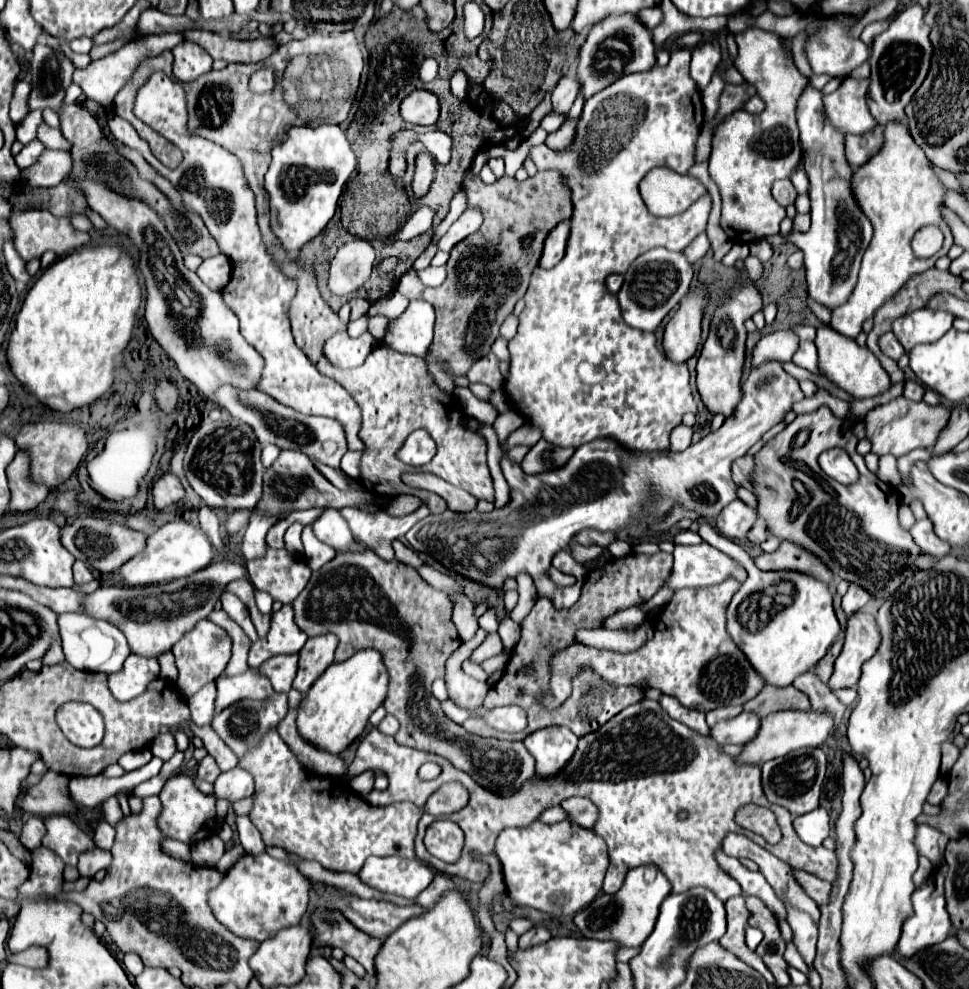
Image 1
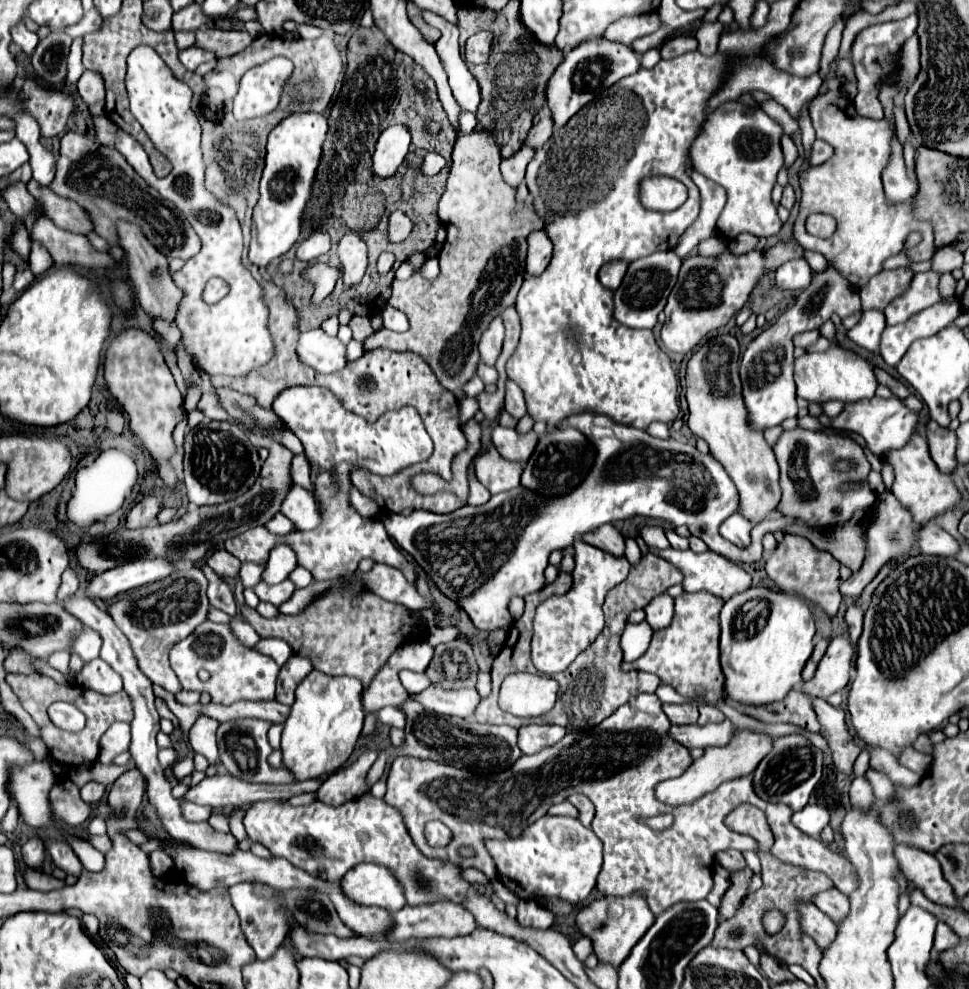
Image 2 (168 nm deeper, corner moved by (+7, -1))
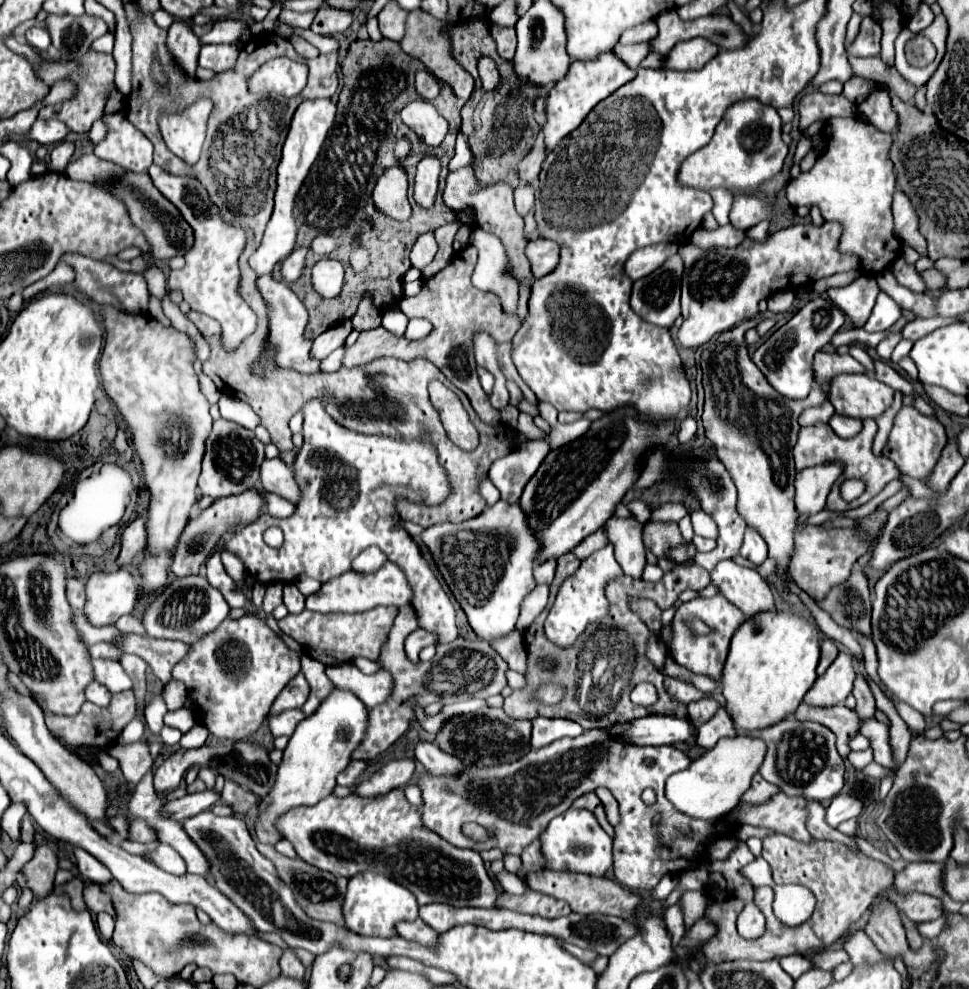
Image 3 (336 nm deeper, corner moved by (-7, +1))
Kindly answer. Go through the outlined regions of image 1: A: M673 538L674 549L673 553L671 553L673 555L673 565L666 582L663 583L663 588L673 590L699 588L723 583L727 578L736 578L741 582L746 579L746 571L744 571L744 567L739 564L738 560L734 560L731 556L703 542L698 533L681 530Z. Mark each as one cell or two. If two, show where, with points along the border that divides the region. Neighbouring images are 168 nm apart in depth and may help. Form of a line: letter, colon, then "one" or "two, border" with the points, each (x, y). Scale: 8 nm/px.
A: two, border (703, 542), (697, 544), (674, 544)

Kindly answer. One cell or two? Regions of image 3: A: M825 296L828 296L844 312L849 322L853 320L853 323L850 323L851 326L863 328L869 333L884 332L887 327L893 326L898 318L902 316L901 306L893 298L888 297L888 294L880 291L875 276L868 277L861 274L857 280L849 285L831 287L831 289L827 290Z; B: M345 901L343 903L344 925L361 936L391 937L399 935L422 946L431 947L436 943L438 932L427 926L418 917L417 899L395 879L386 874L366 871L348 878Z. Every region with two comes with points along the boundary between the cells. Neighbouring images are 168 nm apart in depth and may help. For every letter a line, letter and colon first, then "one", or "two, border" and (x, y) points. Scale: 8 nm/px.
A: two, border (879, 290), (874, 306), (862, 327)
B: two, border (417, 916), (412, 920), (403, 919), (398, 921), (393, 927), (396, 934)

